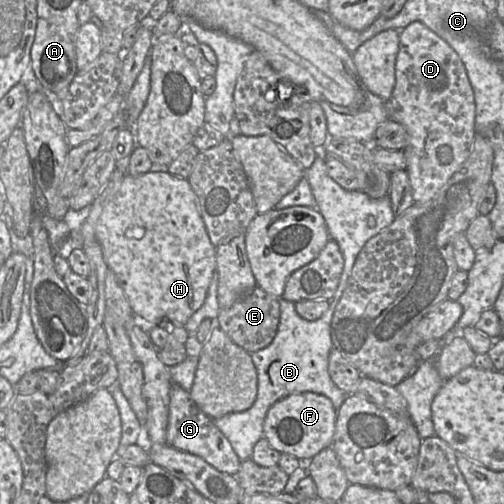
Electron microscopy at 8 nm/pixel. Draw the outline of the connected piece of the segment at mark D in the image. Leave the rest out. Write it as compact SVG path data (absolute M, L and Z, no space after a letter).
M414 21L399 33L399 51L395 66L396 81L388 101L388 116L406 130L407 145L403 152L412 198L414 204L424 204L438 193L471 153L476 135L474 92L464 63L457 52L425 24Z

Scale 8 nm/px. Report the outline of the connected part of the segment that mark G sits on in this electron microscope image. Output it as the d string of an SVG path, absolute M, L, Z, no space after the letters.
M173 382L170 389L166 440L168 445L200 456L221 472L237 476L240 470L242 461L233 450L230 441L215 425L214 420L197 407L190 392Z

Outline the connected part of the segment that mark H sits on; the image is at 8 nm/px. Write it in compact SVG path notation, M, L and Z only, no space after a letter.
M149 171L133 177L126 174L119 190L103 208L96 226L96 237L101 245L104 260L111 270L129 301L134 315L145 325L158 325L162 321L178 322L185 325L188 319L203 305L208 288L216 270L216 247L210 241L204 221L200 213L200 202L189 181L172 175L168 171Z

